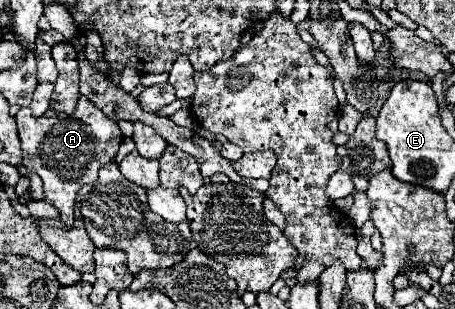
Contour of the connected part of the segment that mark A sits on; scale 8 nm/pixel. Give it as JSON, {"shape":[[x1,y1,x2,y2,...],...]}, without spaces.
{"shape":[[84,95,78,99,74,115,56,113,48,109,44,115,34,117,28,107,16,113,18,135,22,141,22,163,30,173,40,175,44,183,44,201,60,211,60,219,66,225,74,223,74,199,82,185,90,185,98,179,100,167,114,161,122,131,118,123,108,119,90,99]]}

